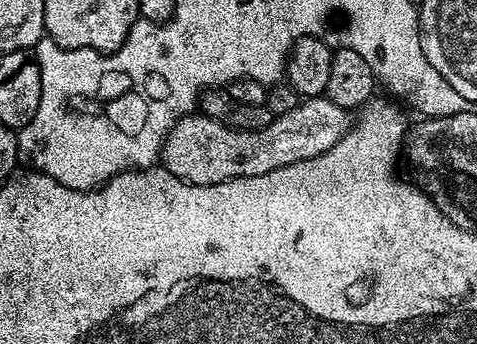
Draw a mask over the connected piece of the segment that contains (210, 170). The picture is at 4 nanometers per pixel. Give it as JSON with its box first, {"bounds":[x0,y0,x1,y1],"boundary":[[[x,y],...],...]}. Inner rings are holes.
{"bounds":[160,96,351,184],"boundary":[[[325,96],[306,99],[291,114],[275,116],[271,126],[258,132],[235,130],[204,114],[190,114],[178,120],[161,147],[160,163],[188,184],[218,184],[237,176],[258,176],[300,160],[310,160],[335,146],[351,127],[346,109]]]}

